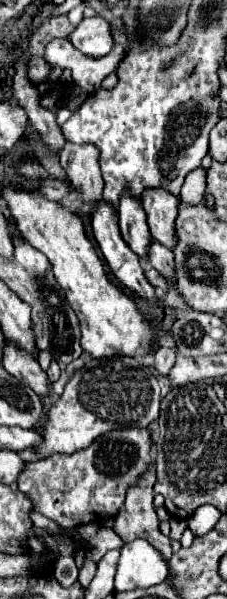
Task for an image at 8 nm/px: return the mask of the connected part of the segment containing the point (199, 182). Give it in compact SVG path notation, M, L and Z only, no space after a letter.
M197 168L197 172L191 172L191 176L187 176L181 188L181 202L187 206L197 206L199 200L203 198L203 190L205 190L205 174L203 168Z

